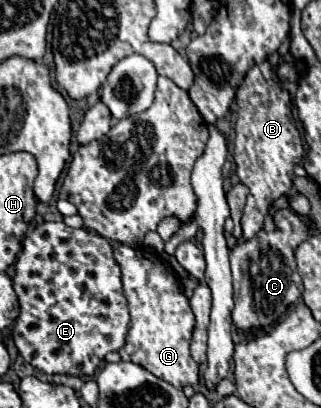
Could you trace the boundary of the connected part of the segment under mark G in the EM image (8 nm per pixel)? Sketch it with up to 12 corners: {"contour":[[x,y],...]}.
{"contour":[[120,244],[122,360],[198,386],[194,314],[160,256]]}

